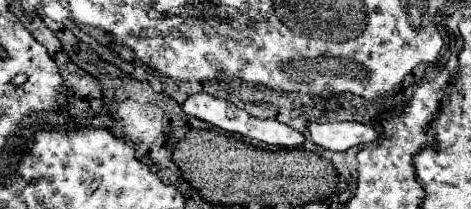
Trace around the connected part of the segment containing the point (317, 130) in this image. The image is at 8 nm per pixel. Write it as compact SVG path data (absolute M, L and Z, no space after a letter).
M310 123L310 137L316 145L330 151L346 151L350 147L370 143L378 139L378 133L370 125L362 123Z

